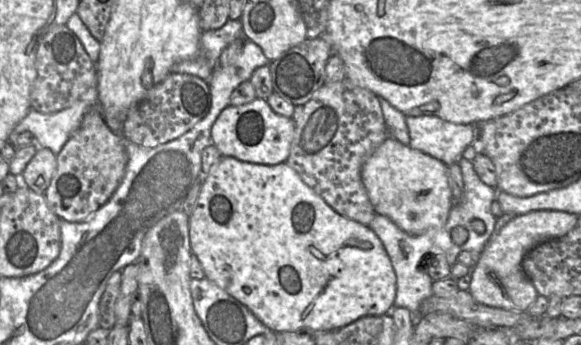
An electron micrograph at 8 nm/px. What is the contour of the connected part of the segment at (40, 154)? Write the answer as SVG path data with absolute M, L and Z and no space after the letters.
M38 148L22 173L27 186L38 194L45 194L57 169L57 155L48 148Z

